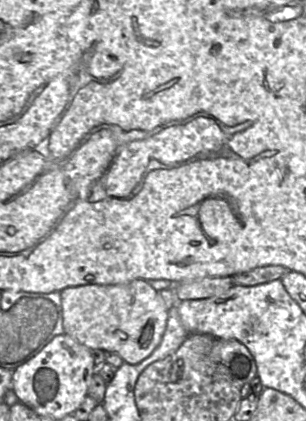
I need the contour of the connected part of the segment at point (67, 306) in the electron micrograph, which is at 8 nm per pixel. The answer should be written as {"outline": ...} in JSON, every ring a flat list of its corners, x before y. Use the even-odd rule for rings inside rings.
{"outline":[[136,279,120,285,82,285,60,291,64,333,90,350,117,353,124,362,136,365,161,343,168,310,148,281]]}

